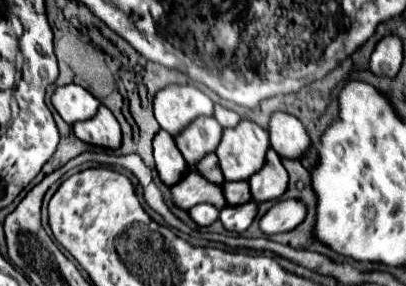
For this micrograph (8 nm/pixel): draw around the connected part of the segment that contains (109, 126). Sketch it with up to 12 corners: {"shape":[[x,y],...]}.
{"shape":[[109,108],[73,124],[91,146],[119,148],[121,128]]}

